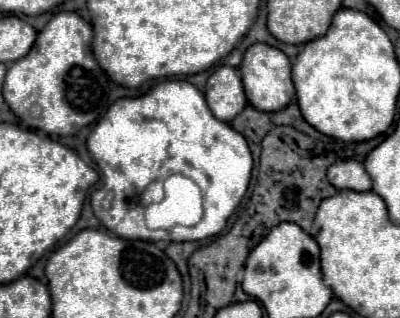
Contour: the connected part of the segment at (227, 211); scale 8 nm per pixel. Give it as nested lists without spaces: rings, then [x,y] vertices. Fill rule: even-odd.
[[[162,81],[144,97],[118,99],[98,121],[86,145],[102,171],[102,187],[92,193],[92,211],[122,239],[170,243],[214,237],[242,201],[252,175],[246,139],[228,123],[220,123],[208,111],[204,95],[188,81]],[[156,199],[162,201],[154,203]]]

